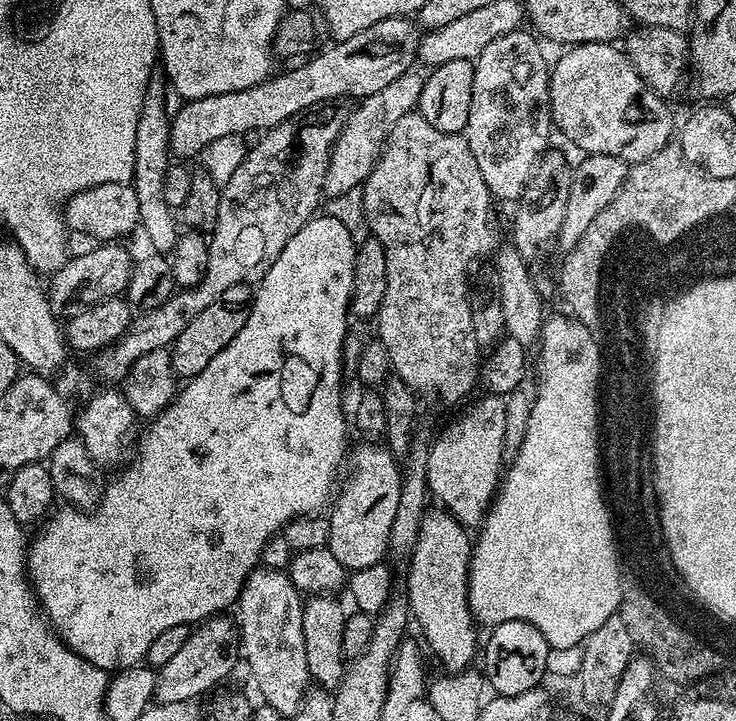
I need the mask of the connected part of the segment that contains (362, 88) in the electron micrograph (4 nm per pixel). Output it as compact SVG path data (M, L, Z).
M405 17L383 19L373 26L368 26L350 38L333 43L324 52L311 55L306 63L279 75L274 74L258 86L248 87L246 90L231 91L230 94L210 95L206 98L185 101L177 113L171 115L170 132L176 132L176 148L169 148L169 153L178 160L197 157L205 146L216 138L234 134L247 134L250 130L267 131L274 125L281 124L288 117L296 116L308 108L332 102L336 98L354 98L361 100L392 83L396 78L407 73L415 63L419 53L419 29L415 23Z

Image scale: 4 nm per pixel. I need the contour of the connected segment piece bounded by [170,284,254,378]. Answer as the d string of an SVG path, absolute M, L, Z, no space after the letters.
M247 284L230 286L230 290L218 294L218 298L214 298L214 302L210 302L210 306L206 306L206 310L202 310L202 314L198 314L198 318L194 318L194 322L190 322L182 334L178 334L178 338L170 345L172 369L177 377L191 378L202 374L202 370L210 366L214 354L230 346L234 334L238 334L238 330L246 326L246 318L250 318L253 295L253 289Z

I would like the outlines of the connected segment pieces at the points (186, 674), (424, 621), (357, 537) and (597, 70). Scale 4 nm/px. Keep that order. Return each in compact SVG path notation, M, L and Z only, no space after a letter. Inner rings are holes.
M228 614L209 616L199 626L189 631L186 643L166 666L156 672L155 703L173 704L187 700L199 701L215 684L220 684L232 672L232 667L238 662L238 624Z
M433 507L425 511L424 517L420 519L418 542L412 551L412 561L406 569L406 599L411 619L420 627L426 648L428 643L429 650L444 667L441 669L448 674L465 671L471 665L468 663L478 656L478 625L468 601L468 567L472 545L467 527L443 507Z
M380 442L364 443L368 444L360 444L357 448L355 445L351 449L348 477L345 480L343 477L330 508L332 517L326 520L326 547L344 569L352 572L374 566L387 557L390 526L394 523L394 514L398 514L398 494L402 483L402 468L391 450Z
M615 43L610 44L574 44L571 45L560 57L556 64L551 65L548 78L548 105L552 108L553 125L561 132L570 143L576 148L581 148L584 154L610 154L614 158L627 162L629 165L641 164L646 158L657 156L661 150L667 148L674 136L674 124L672 128L672 112L667 108L665 97L659 96L650 85L639 76L634 70L634 66L628 60L627 51L616 49Z

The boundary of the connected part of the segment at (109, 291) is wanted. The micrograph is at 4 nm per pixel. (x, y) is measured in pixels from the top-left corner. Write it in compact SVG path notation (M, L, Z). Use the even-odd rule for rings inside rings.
M120 242L97 243L92 246L96 248L81 256L73 255L64 261L59 270L51 273L49 280L52 281L47 281L46 291L54 315L58 318L71 318L93 308L98 302L120 296L125 291L131 280L134 259L122 245L124 244Z

